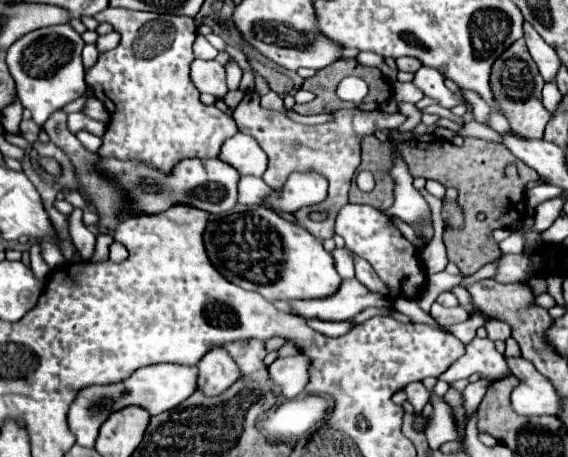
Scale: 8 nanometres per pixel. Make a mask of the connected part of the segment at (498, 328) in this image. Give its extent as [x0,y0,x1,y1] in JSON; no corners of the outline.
[484,320,510,340]

